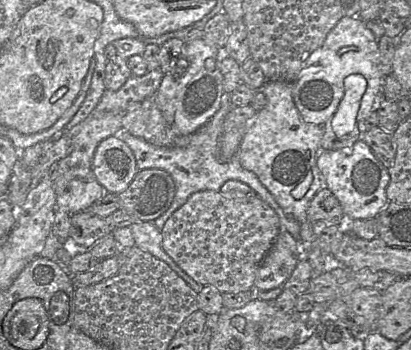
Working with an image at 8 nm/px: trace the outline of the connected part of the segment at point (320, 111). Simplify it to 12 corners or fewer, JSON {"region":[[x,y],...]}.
{"region":[[345,16],[308,58],[293,101],[324,126],[344,96],[344,79],[367,88],[357,127],[383,100],[378,38]]}

